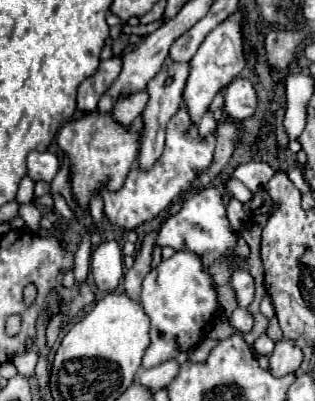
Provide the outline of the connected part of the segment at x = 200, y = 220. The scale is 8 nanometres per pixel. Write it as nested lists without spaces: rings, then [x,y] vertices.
[[[221,182],[221,184],[211,184],[209,188],[185,200],[181,210],[177,214],[171,214],[163,222],[157,234],[157,246],[171,246],[173,250],[191,250],[203,258],[205,266],[211,266],[217,258],[221,258],[229,248],[235,246],[235,234],[229,226],[223,206],[223,196],[227,192],[229,192],[227,182]]]

